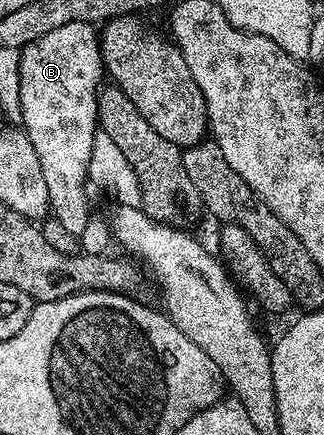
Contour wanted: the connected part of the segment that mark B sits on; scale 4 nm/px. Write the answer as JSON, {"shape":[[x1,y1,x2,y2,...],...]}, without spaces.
{"shape":[[74,21,38,37,19,52,19,124,37,154,50,213,72,236,87,226,84,186,98,127,98,92,105,78,98,35,92,23]]}

